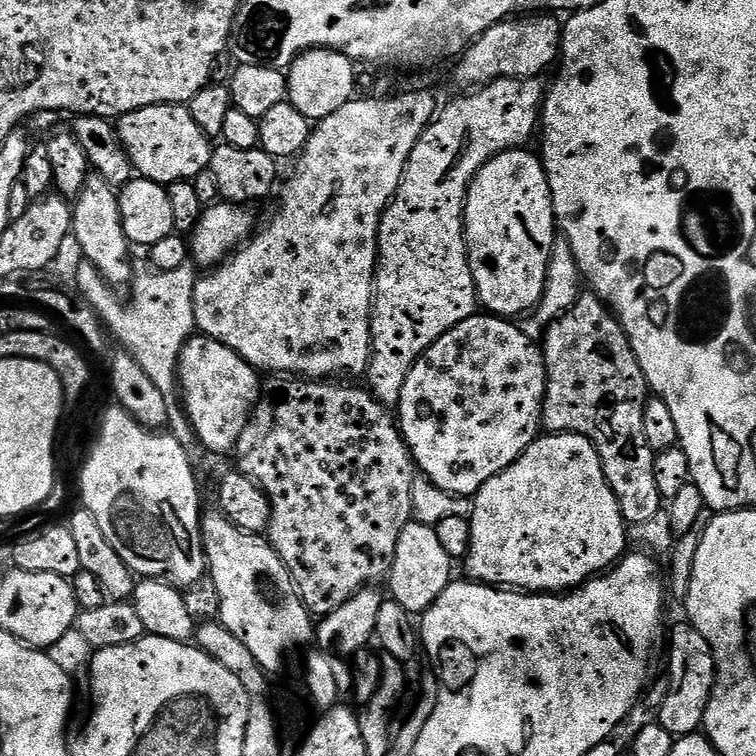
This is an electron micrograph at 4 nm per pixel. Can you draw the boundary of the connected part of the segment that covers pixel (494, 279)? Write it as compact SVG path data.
M521 146L511 148L508 152L500 152L494 158L490 158L490 162L486 162L486 166L482 166L482 170L478 170L478 174L470 182L468 187L468 197L464 200L464 240L468 243L468 261L470 262L470 270L474 278L474 286L476 287L476 298L481 305L484 304L489 313L501 318L520 318L528 314L536 308L543 298L543 290L547 282L548 266L552 260L552 250L558 237L558 225L556 215L554 214L554 206L552 205L552 195L550 194L550 186L546 178L546 170L544 162L540 159L535 151L527 152L527 147Z

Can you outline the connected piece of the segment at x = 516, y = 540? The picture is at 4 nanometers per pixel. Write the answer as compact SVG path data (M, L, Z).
M573 432L541 435L512 465L490 478L472 500L470 550L462 561L467 579L509 590L537 594L563 594L587 580L607 573L629 547L629 529L624 523L616 495L604 473L596 448Z

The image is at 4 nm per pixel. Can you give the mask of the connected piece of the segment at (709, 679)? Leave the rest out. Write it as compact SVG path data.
M681 622L672 632L672 653L668 656L668 672L672 681L668 684L668 693L660 704L658 723L673 738L690 736L701 731L706 706L716 689L716 655L708 639L694 625Z

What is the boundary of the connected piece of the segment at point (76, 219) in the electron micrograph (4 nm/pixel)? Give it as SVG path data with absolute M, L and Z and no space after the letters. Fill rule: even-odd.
M89 175L72 204L71 233L78 238L78 243L84 251L84 260L99 270L108 285L121 286L120 284L131 282L132 260L128 257L130 245L126 238L126 230L122 230L120 197L117 189L112 188L110 182L106 182L106 178Z

